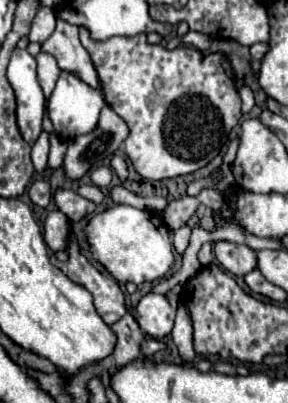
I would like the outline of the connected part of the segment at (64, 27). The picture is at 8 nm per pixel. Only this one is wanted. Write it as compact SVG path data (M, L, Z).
M58 20L54 34L42 44L42 50L58 60L60 70L72 72L90 88L100 88L96 68L90 54L78 40L78 28L74 24L64 24L64 20Z

